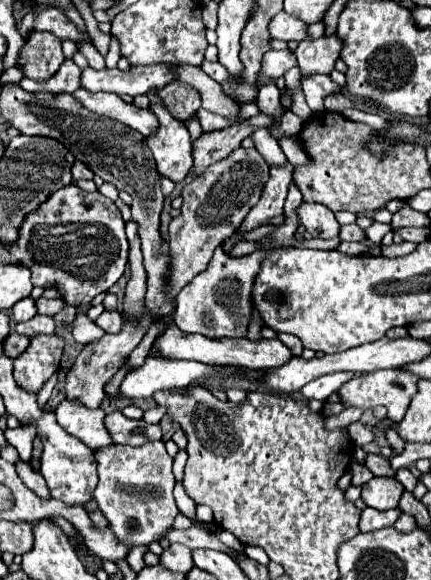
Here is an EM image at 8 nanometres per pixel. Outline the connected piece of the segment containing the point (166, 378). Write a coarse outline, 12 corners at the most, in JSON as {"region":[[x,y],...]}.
{"region":[[155,359],[125,375],[119,397],[147,399],[219,375],[197,361]]}

